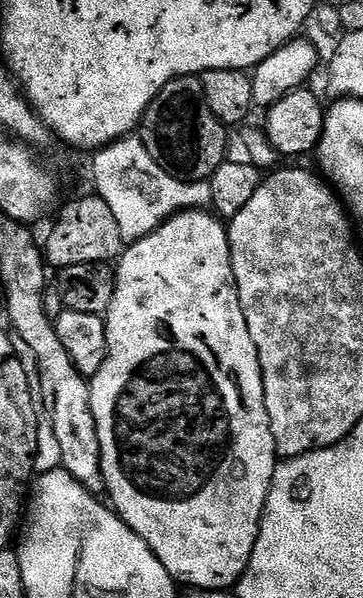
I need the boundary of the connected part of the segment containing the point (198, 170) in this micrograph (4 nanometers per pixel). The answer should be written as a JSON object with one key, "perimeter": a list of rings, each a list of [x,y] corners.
{"perimeter":[[[200,77],[176,78],[151,100],[141,117],[139,137],[147,152],[159,167],[184,182],[201,182],[210,179],[229,153],[230,131],[211,112],[207,96],[203,96]]]}

